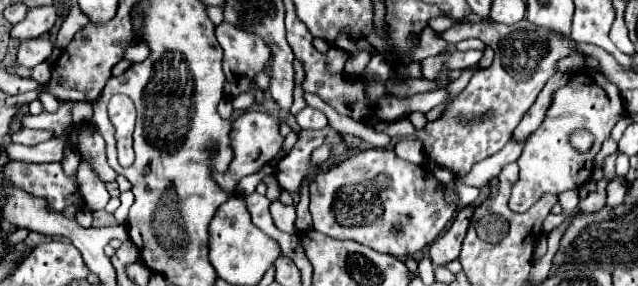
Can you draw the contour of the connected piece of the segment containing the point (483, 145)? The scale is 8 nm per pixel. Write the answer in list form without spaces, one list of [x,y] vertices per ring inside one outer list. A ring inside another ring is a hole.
[[[494,20],[456,24],[444,32],[436,32],[436,36],[446,40],[448,44],[456,40],[464,40],[464,38],[480,38],[496,52],[498,60],[494,60],[490,68],[478,70],[470,78],[464,92],[448,106],[448,110],[444,112],[440,120],[428,122],[422,130],[416,130],[408,118],[402,118],[388,124],[378,122],[374,124],[374,130],[386,132],[394,140],[400,140],[400,138],[422,140],[430,160],[438,162],[440,166],[452,170],[458,178],[462,178],[470,172],[474,162],[500,152],[510,142],[510,134],[514,126],[520,122],[524,112],[534,104],[536,96],[540,94],[548,78],[558,72],[556,68],[558,60],[578,52],[578,42],[550,28],[534,26],[528,20],[520,20],[516,24],[498,24]],[[464,116],[466,118],[482,116],[482,120],[474,122],[472,126],[464,126],[460,122],[460,118]]]

